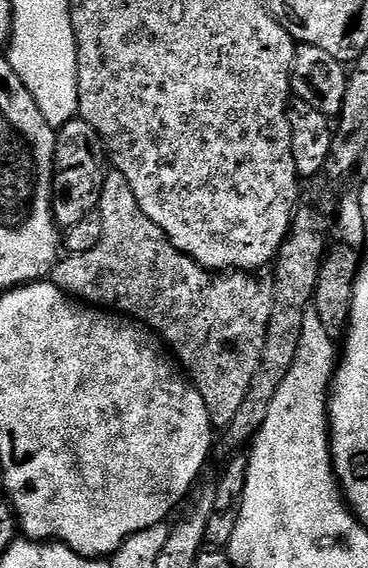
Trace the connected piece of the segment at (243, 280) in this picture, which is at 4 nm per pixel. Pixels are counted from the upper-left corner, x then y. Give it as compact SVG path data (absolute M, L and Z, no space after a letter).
M113 169L107 170L97 212L98 216L104 221L104 234L100 236L100 245L96 245L96 249L88 249L88 253L76 253L75 255L66 255L59 258L48 276L49 282L56 284L66 295L91 307L127 316L149 327L172 352L173 358L180 364L181 370L185 372L189 382L193 383L194 388L198 390L200 397L204 397L211 428L224 429L228 425L232 425L232 420L236 418L236 412L240 410L240 405L248 393L248 385L252 385L256 365L260 365L260 357L264 353L264 337L268 337L268 321L272 321L273 282L266 280L265 283L264 280L257 279L259 277L257 274L245 271L228 271L225 273L210 271L207 267L201 267L192 257L180 253L176 249L176 245L172 245L172 241L168 241L168 237L160 229L160 225L156 225L156 221L152 221L146 216L144 209L140 209L140 201L136 201L136 193L132 193L132 185L128 185L128 181L124 181L124 177Z

